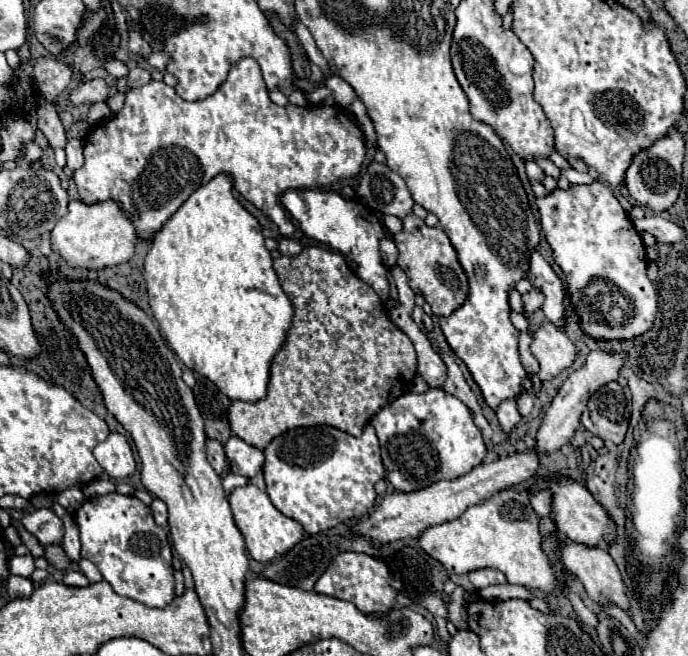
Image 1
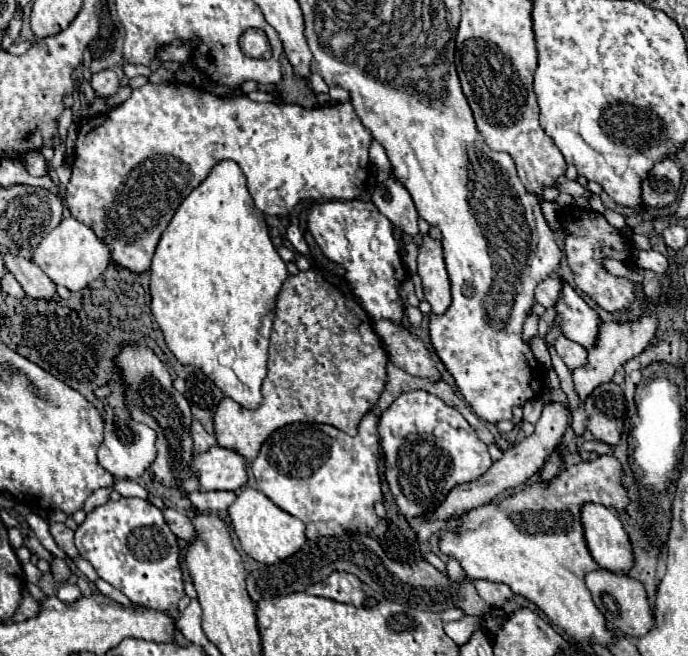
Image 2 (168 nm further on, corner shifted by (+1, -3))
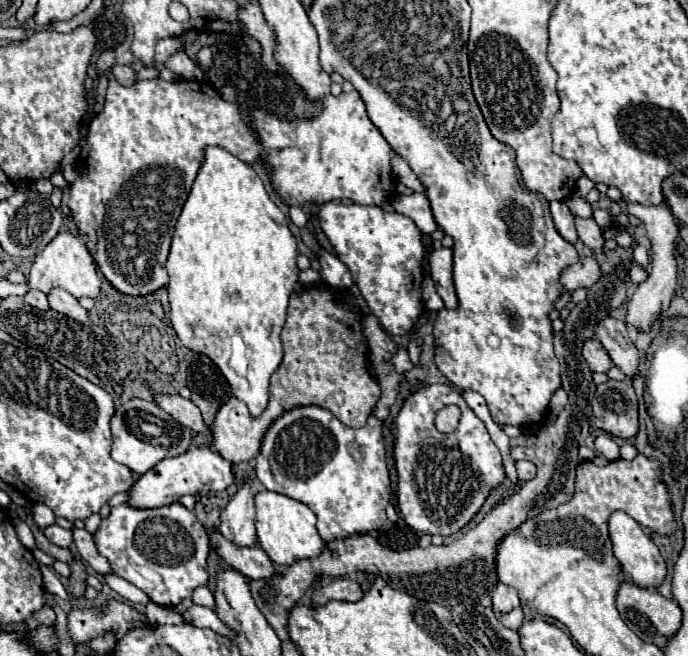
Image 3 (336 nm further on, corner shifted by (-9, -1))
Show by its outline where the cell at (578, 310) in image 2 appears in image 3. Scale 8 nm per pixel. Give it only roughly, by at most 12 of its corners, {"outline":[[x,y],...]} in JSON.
{"outline":[[618,319],[596,327],[596,341],[628,377],[638,375],[638,349]]}

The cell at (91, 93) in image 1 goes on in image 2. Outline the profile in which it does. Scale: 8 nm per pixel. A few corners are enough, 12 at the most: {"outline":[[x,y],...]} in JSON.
{"outline":[[112,69],[94,73],[90,79],[96,95],[108,99],[118,89],[118,77]]}

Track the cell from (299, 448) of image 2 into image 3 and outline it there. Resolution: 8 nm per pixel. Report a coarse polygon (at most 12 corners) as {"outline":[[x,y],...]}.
{"outline":[[318,405],[268,427],[254,469],[324,541],[388,521],[382,421]]}

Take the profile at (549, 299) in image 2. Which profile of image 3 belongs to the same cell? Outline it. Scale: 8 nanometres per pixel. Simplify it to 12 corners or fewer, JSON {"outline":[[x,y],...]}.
{"outline":[[584,257],[560,279],[564,291],[592,287],[600,279],[596,257]]}

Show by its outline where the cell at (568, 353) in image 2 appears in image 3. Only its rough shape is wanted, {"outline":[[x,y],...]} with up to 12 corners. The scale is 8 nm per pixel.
{"outline":[[586,341],[582,355],[594,373],[608,373],[610,355],[598,341]]}

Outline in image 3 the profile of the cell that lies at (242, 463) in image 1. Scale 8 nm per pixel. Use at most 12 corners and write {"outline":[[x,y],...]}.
{"outline":[[208,447],[164,459],[128,491],[136,509],[220,493],[232,463]]}

